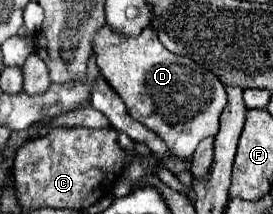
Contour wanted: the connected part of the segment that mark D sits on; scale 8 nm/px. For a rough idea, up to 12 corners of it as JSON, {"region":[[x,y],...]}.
{"region":[[150,27],[94,37],[128,115],[176,157],[218,133],[220,79]]}

